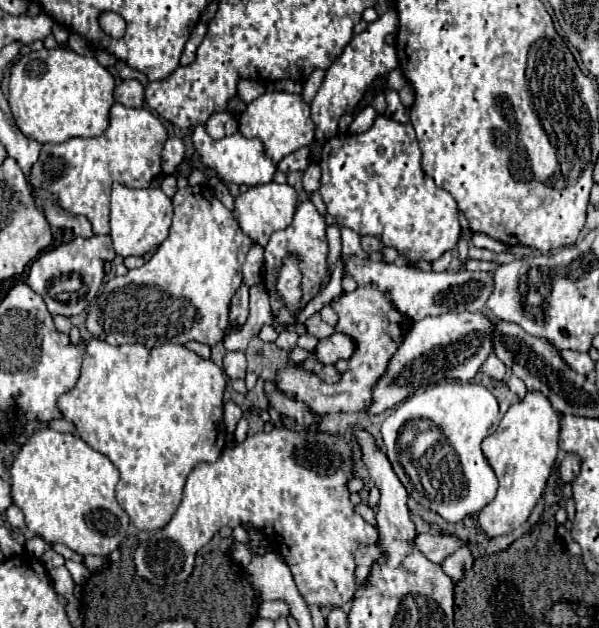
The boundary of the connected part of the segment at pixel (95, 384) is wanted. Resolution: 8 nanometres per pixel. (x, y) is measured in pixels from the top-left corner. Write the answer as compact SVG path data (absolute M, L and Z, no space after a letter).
M92 339L88 343L88 349L86 349L86 357L84 357L84 363L82 363L80 379L78 379L76 387L70 393L64 393L58 399L58 407L60 407L62 415L64 415L64 419L68 419L68 421L72 421L76 425L78 435L92 449L96 449L98 453L106 455L118 467L120 481L116 485L116 499L124 507L124 511L130 515L130 521L138 529L154 531L154 529L162 529L172 519L172 513L176 513L176 509L180 505L180 497L184 493L184 481L188 479L188 473L192 473L192 469L196 465L200 465L200 463L214 463L220 457L220 453L224 451L224 445L226 445L226 427L224 427L224 417L222 417L222 407L224 407L222 405L222 395L224 395L224 389L226 389L226 379L224 379L222 369L214 361L202 359L202 357L198 357L196 353L188 351L182 345L162 345L162 347L152 347L152 349L146 349L144 345L118 345L118 347L112 347L106 341Z

